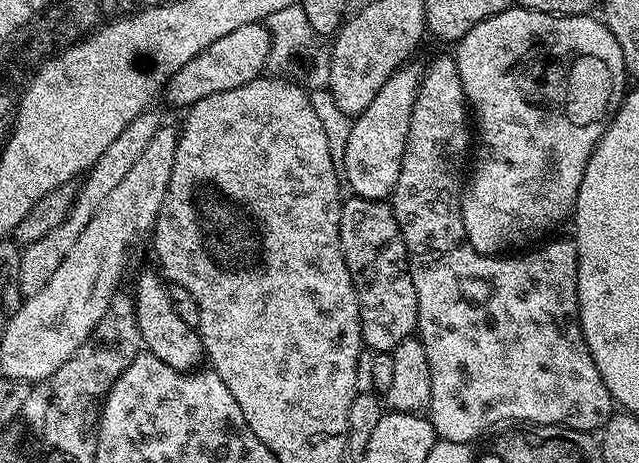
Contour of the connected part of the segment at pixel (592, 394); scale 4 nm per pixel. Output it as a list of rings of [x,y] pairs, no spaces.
[[[453,57],[434,58],[430,63],[425,63],[422,79],[420,80],[420,88],[416,92],[416,104],[412,104],[412,120],[408,128],[408,144],[404,144],[404,160],[400,164],[400,180],[396,180],[396,188],[392,195],[392,205],[394,207],[394,215],[396,216],[396,224],[400,224],[400,232],[404,236],[404,244],[406,245],[406,261],[410,264],[410,275],[412,276],[412,284],[416,288],[416,304],[418,305],[418,324],[416,327],[417,337],[421,338],[424,344],[424,352],[428,352],[428,368],[432,372],[432,400],[430,401],[430,409],[428,417],[430,423],[434,425],[435,435],[443,442],[464,442],[474,444],[474,441],[481,436],[485,430],[493,431],[495,428],[501,427],[503,424],[537,424],[540,426],[567,426],[573,430],[585,430],[587,432],[601,431],[609,420],[611,414],[615,413],[616,403],[610,397],[608,388],[604,384],[604,380],[600,376],[600,372],[596,372],[596,364],[592,360],[592,352],[588,352],[588,344],[582,335],[582,325],[578,319],[578,250],[574,247],[573,241],[569,237],[562,238],[559,242],[550,242],[546,240],[541,243],[539,250],[531,249],[524,252],[520,258],[510,258],[514,256],[491,256],[489,254],[481,254],[476,252],[476,248],[472,248],[472,244],[467,242],[462,233],[462,191],[464,189],[464,170],[462,174],[462,165],[466,162],[466,145],[470,142],[470,134],[472,138],[472,130],[466,127],[466,118],[468,122],[468,103],[464,96],[464,88],[460,84],[460,72],[456,68]]]

